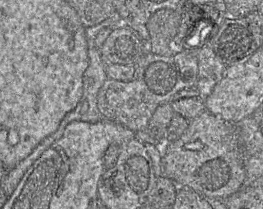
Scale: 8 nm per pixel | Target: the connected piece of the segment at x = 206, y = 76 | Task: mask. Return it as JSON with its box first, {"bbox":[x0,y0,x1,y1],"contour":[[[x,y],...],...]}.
{"bbox":[195,45,227,99],"contour":[[[206,45],[196,53],[198,74],[195,90],[205,99],[223,78],[227,66],[216,55],[211,45]]]}

